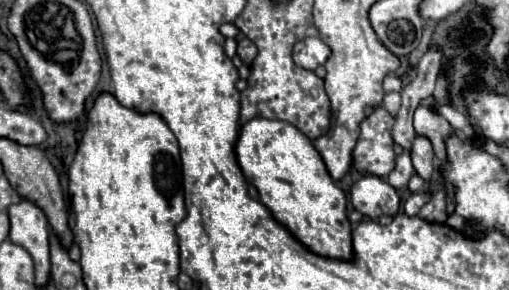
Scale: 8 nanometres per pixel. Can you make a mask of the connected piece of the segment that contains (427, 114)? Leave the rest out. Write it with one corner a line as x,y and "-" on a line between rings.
419,106
415,110
415,116
413,116
413,128
417,130
415,132
417,136
425,136
425,138
431,140
433,150
435,150
435,156
441,162
445,162
447,160
447,154
445,154
445,138
453,132
451,124
443,116
435,114
431,108

